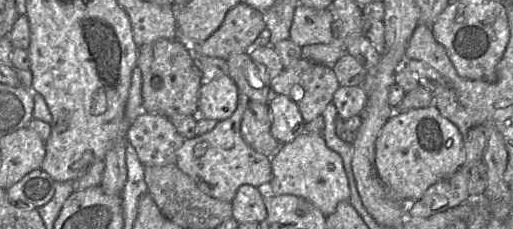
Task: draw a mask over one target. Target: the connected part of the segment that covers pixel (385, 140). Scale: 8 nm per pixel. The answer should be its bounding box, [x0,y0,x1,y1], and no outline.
[375,106,465,201]

